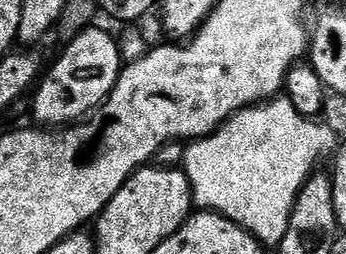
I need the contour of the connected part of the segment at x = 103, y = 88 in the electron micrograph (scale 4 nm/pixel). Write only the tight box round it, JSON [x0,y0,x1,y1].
[32,27,124,126]

